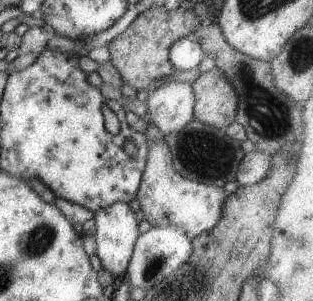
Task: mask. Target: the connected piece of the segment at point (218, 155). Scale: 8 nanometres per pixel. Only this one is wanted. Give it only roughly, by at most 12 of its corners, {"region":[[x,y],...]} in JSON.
{"region":[[196,118],[161,135],[174,171],[222,187],[244,155],[240,142]]}

